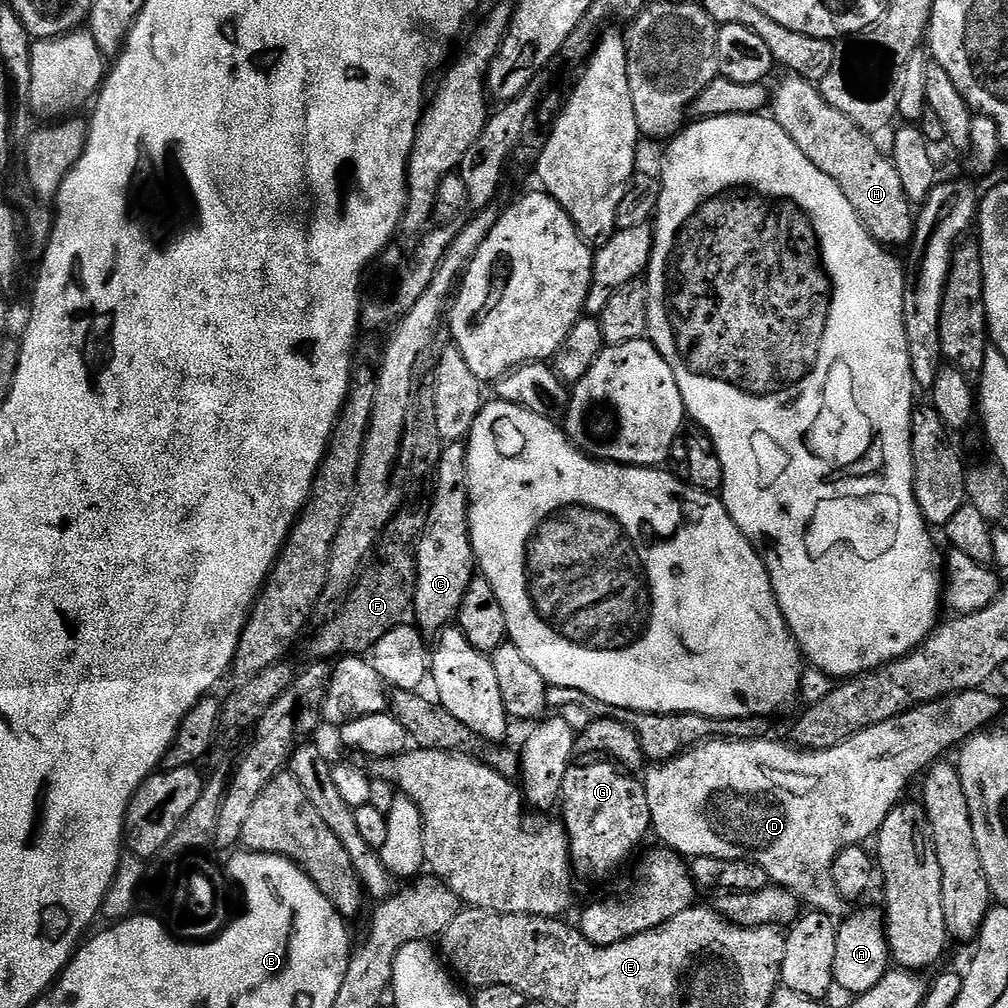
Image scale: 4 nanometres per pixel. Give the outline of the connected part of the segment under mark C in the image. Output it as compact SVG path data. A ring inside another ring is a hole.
M448 442L443 445L435 480L436 489L430 492L426 526L416 544L416 597L412 603L415 627L428 638L443 632L455 621L462 598L466 598L466 586L470 586L472 577L478 572L468 521L467 443Z

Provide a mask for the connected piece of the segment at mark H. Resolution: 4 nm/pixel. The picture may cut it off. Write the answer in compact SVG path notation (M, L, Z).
M791 74L777 86L770 96L770 115L772 119L790 134L794 146L826 174L846 194L846 202L854 206L862 226L879 244L911 245L914 231L914 205L902 190L902 178L887 155L880 153L873 137L862 131L842 110L834 110L830 102L821 94L813 81Z

